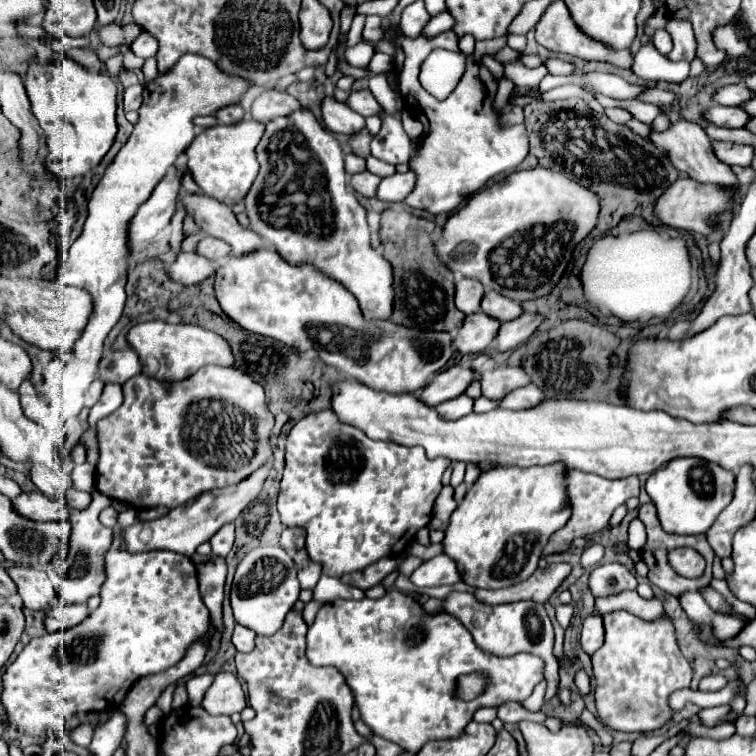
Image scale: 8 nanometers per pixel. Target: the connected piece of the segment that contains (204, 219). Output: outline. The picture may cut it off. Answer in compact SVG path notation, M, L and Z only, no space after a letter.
M179 192L179 202L183 204L185 212L193 216L195 224L205 234L227 242L235 256L241 256L241 254L253 252L255 248L265 246L259 234L239 226L235 214L227 204L219 204L217 200L205 194L189 194L189 192Z

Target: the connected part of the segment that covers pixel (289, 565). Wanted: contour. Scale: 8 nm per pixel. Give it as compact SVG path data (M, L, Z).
M259 546L245 554L233 578L231 608L235 620L259 636L271 636L281 628L285 614L297 602L299 590L297 568L289 554L281 546Z

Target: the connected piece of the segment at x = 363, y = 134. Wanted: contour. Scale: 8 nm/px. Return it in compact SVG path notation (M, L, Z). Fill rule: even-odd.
M363 128L361 132L349 136L349 148L351 148L351 152L353 152L355 156L367 158L367 156L371 156L371 152L369 152L369 144L371 144L371 140L373 140L373 136L369 134L367 128Z

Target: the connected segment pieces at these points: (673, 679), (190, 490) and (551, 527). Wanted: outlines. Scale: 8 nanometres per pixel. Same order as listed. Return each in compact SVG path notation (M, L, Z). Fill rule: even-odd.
M617 610L603 614L603 626L605 642L591 656L599 720L619 732L647 734L665 726L673 718L669 696L691 682L691 666L677 646L671 622L667 618L645 622L627 610Z
M203 366L177 384L159 384L139 374L121 388L123 404L117 412L97 422L97 490L113 500L125 502L135 510L155 506L177 508L201 492L239 484L239 480L251 476L251 472L259 470L271 458L269 432L275 418L265 404L261 384L235 366Z
M491 464L469 488L463 502L451 514L445 530L445 554L457 562L463 582L473 588L507 588L527 580L539 564L551 534L571 518L567 500L567 466L503 466Z

